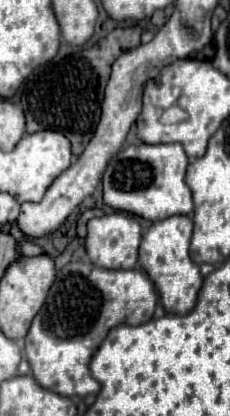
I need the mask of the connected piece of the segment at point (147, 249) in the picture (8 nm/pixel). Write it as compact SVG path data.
M173 215L163 221L155 221L141 239L139 245L139 269L155 283L161 305L175 315L187 315L195 307L197 293L203 285L199 267L189 257L189 241L193 233L193 221L187 215Z

